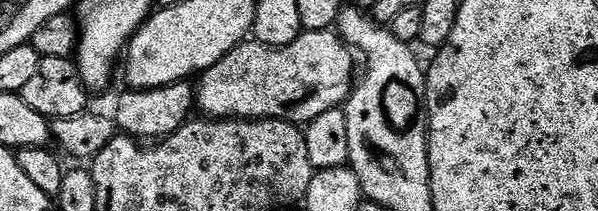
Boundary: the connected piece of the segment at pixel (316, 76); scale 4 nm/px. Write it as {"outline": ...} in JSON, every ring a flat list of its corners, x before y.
{"outline":[[328,29,314,33,302,31,299,39,295,39,295,43,287,43,287,47,278,49,246,39,227,55,223,55,223,59,219,59,215,67,200,74,195,85,195,105,198,110,202,109,205,112,202,114,209,119,274,117,277,121,308,123,323,115,323,111,342,108,349,100,355,84,353,57,355,61,354,50,346,45,336,32]]}

